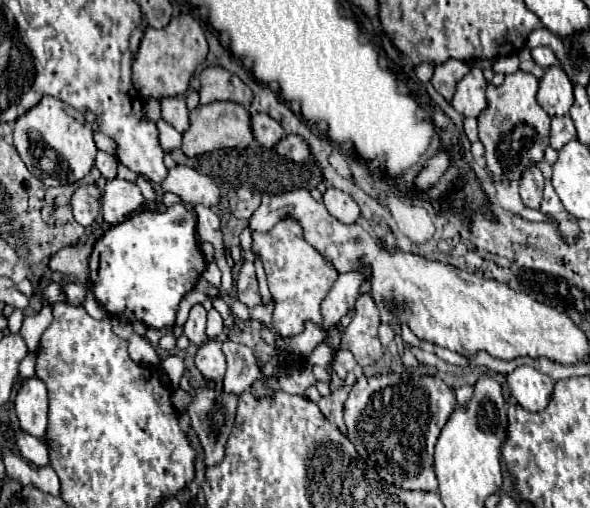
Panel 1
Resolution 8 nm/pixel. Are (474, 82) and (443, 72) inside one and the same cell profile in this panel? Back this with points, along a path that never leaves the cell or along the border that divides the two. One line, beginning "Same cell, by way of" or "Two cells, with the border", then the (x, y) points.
Two cells, with the border (450, 102), (453, 99), (457, 82), (459, 82), (459, 80), (461, 80), (461, 78), (463, 78), (465, 74), (468, 74), (470, 69)

